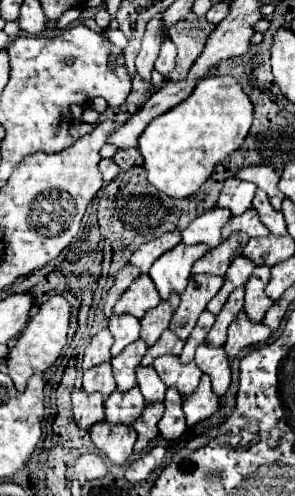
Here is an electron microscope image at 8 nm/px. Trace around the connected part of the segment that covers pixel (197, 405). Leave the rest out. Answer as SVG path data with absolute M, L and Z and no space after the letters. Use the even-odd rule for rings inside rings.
M202 376L196 392L190 398L184 398L182 408L186 414L188 426L196 426L196 424L208 420L218 410L218 396L212 392L208 376Z

